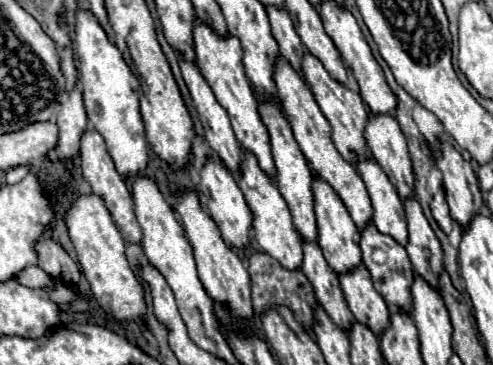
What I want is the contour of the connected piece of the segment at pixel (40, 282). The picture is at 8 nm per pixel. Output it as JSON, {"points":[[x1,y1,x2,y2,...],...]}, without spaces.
{"points":[[28,266,28,268,24,268,22,272,18,272,18,276,16,276,16,280,20,282,20,284,24,284,24,286,28,286,28,288,50,288,50,286,54,286,54,280,42,270,42,268,38,268,38,266]]}

